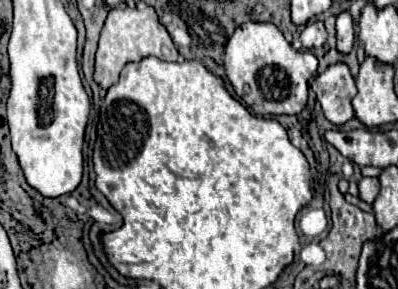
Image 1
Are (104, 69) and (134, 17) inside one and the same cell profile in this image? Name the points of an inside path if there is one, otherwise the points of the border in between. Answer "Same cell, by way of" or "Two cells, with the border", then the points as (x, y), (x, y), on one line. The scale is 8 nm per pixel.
Same cell, by way of (117, 41)

